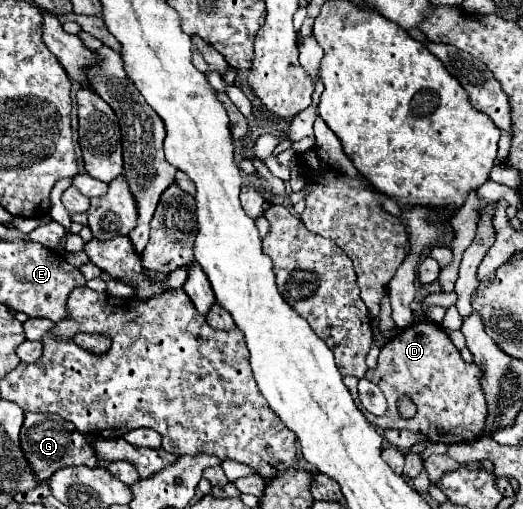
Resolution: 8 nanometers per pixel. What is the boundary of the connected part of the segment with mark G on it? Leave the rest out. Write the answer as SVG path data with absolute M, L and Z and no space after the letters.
M26 413L20 429L20 447L30 469L34 471L34 477L42 481L48 481L52 473L56 473L62 467L96 467L98 463L96 453L94 449L90 449L90 443L84 439L84 435L70 421L54 413Z

